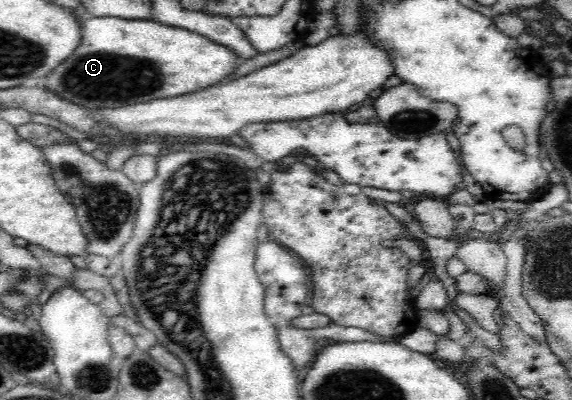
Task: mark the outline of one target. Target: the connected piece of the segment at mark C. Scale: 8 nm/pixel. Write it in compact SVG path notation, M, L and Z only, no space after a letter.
M94 16L80 25L80 39L81 45L73 51L73 55L47 75L47 83L44 87L47 87L50 93L55 93L57 97L91 111L149 103L151 99L175 98L197 92L228 80L228 76L236 68L237 55L232 49L213 43L197 32L163 25L155 19Z

